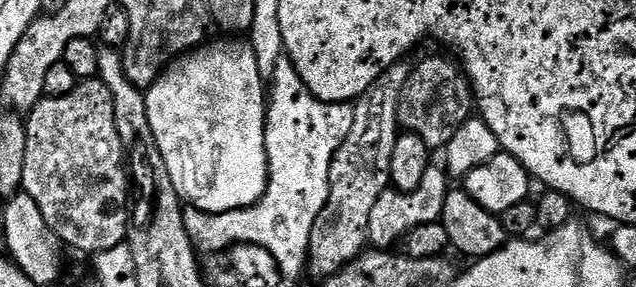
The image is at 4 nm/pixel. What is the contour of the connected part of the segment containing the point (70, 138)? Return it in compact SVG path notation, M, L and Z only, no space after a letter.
M100 80L82 81L67 96L44 97L28 111L27 160L23 163L21 190L39 204L43 220L66 247L86 250L89 256L115 248L126 241L129 232L131 183L125 163L125 150L121 147L119 132L115 128L115 104L107 84Z

